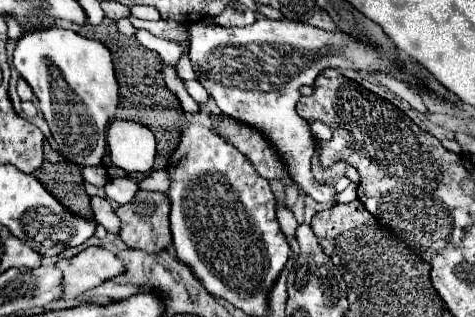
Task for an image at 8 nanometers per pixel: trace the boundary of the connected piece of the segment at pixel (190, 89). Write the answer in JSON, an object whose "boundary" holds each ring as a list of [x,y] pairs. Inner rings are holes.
{"boundary":[[[187,81],[185,89],[187,89],[187,93],[189,93],[199,105],[205,105],[205,103],[209,101],[209,93],[205,91],[203,85],[199,85],[199,83],[189,83],[189,81]]]}

